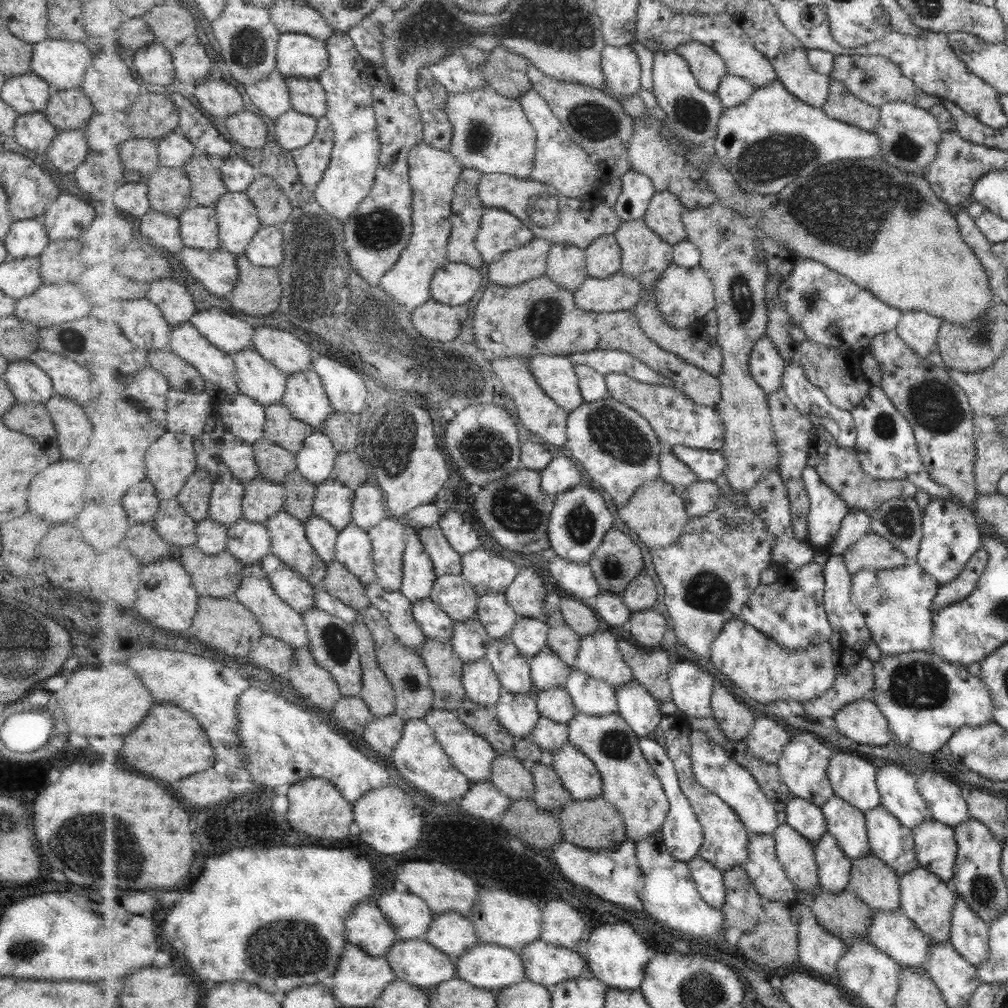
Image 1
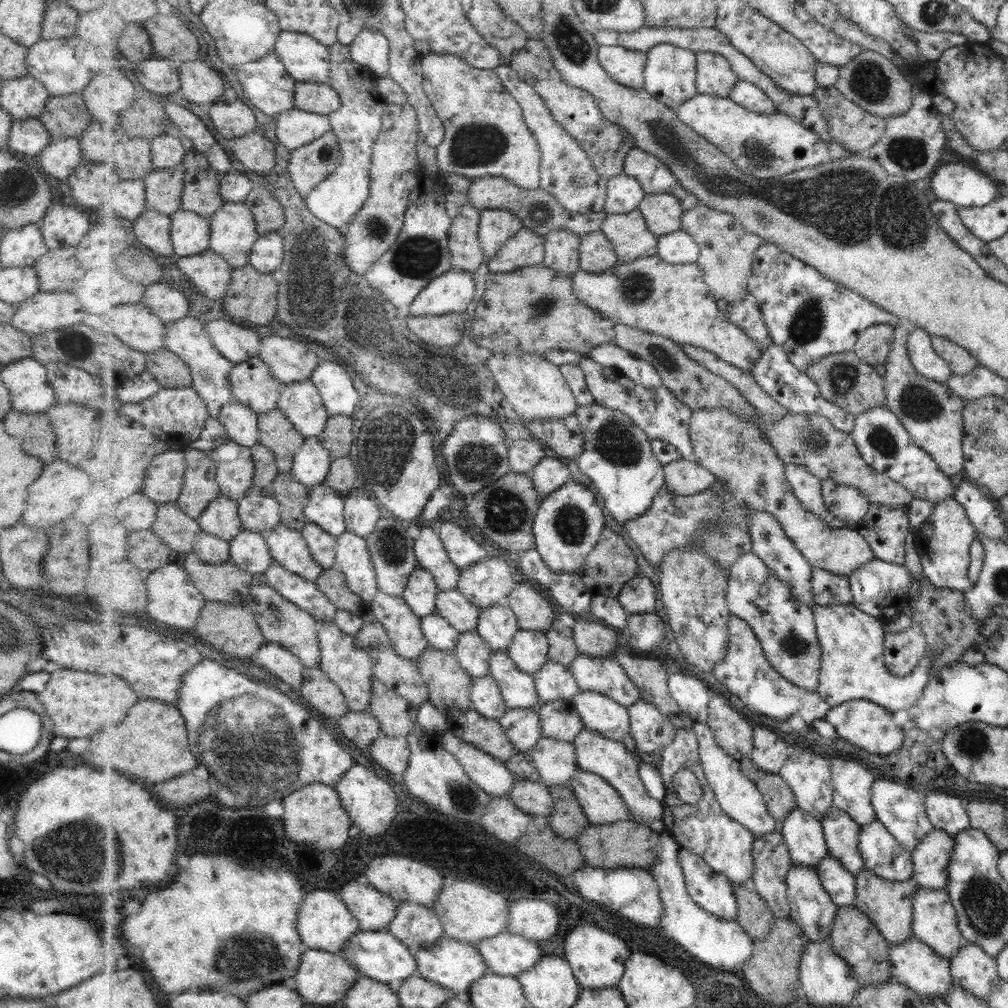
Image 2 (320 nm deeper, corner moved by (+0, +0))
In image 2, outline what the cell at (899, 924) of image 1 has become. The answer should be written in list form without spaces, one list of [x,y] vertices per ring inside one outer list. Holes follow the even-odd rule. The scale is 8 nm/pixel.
[[[908,938],[901,944],[892,946],[891,962],[893,963],[893,980],[910,987],[920,998],[923,996],[942,997],[950,992],[953,985],[953,978],[950,974],[949,960],[944,959],[932,947],[918,939]]]

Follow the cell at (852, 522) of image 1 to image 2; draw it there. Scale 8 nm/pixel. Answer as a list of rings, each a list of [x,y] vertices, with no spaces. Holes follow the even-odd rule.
[[[827,479],[822,481],[822,493],[830,511],[842,518],[847,527],[855,528],[869,512],[870,500],[854,486]]]

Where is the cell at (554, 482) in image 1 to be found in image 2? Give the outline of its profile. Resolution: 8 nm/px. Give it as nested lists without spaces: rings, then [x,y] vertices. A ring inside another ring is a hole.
[[[547,456],[533,469],[530,474],[534,485],[540,493],[554,493],[571,479],[571,470],[558,456]]]

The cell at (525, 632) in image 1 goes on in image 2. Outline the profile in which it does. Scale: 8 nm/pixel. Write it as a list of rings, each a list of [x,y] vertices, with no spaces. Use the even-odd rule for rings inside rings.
[[[521,630],[508,649],[510,657],[522,671],[534,675],[549,660],[550,642],[543,631]]]

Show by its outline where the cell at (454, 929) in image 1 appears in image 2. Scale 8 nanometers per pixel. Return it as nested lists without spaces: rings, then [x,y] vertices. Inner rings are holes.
[[[400,902],[389,931],[412,952],[430,949],[446,935],[442,919],[434,909],[413,902]]]

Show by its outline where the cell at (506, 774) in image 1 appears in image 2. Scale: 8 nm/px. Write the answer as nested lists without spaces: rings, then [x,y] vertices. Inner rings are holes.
[[[518,779],[508,796],[510,800],[527,814],[549,817],[554,813],[554,799],[547,786],[539,781]]]

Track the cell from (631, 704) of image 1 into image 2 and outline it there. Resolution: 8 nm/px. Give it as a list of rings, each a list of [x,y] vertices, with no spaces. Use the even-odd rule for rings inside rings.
[[[643,699],[628,707],[631,736],[641,753],[662,753],[674,742],[678,729],[654,703]]]

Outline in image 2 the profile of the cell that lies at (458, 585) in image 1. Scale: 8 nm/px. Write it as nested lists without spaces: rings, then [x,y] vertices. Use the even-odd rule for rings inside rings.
[[[438,591],[437,613],[447,619],[460,633],[478,628],[481,608],[459,591]]]

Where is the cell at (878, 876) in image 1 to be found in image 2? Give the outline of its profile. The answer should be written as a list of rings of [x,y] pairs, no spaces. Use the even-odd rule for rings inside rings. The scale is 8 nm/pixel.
[[[863,869],[856,876],[857,900],[854,907],[862,910],[892,946],[905,942],[913,933],[914,886],[907,881],[897,882],[883,879],[873,870]]]

